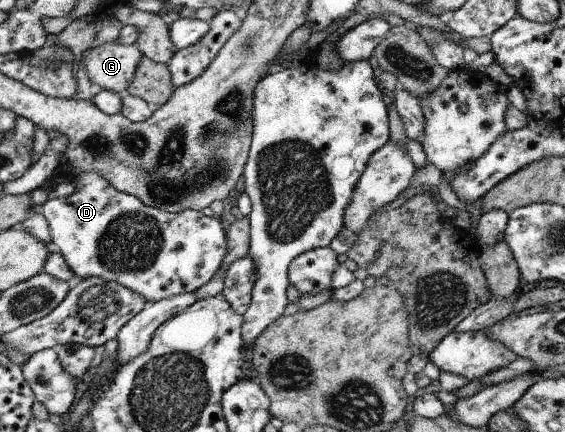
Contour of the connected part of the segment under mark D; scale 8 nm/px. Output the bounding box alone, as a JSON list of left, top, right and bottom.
[37,171,226,302]

